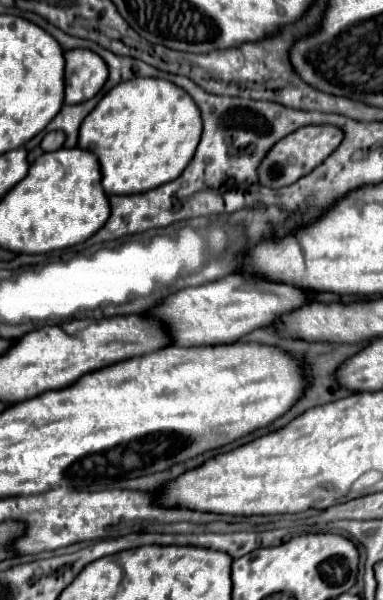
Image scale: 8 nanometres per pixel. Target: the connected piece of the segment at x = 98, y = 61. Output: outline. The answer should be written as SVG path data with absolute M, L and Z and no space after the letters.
M90 49L66 51L66 103L94 97L108 79L106 61Z

